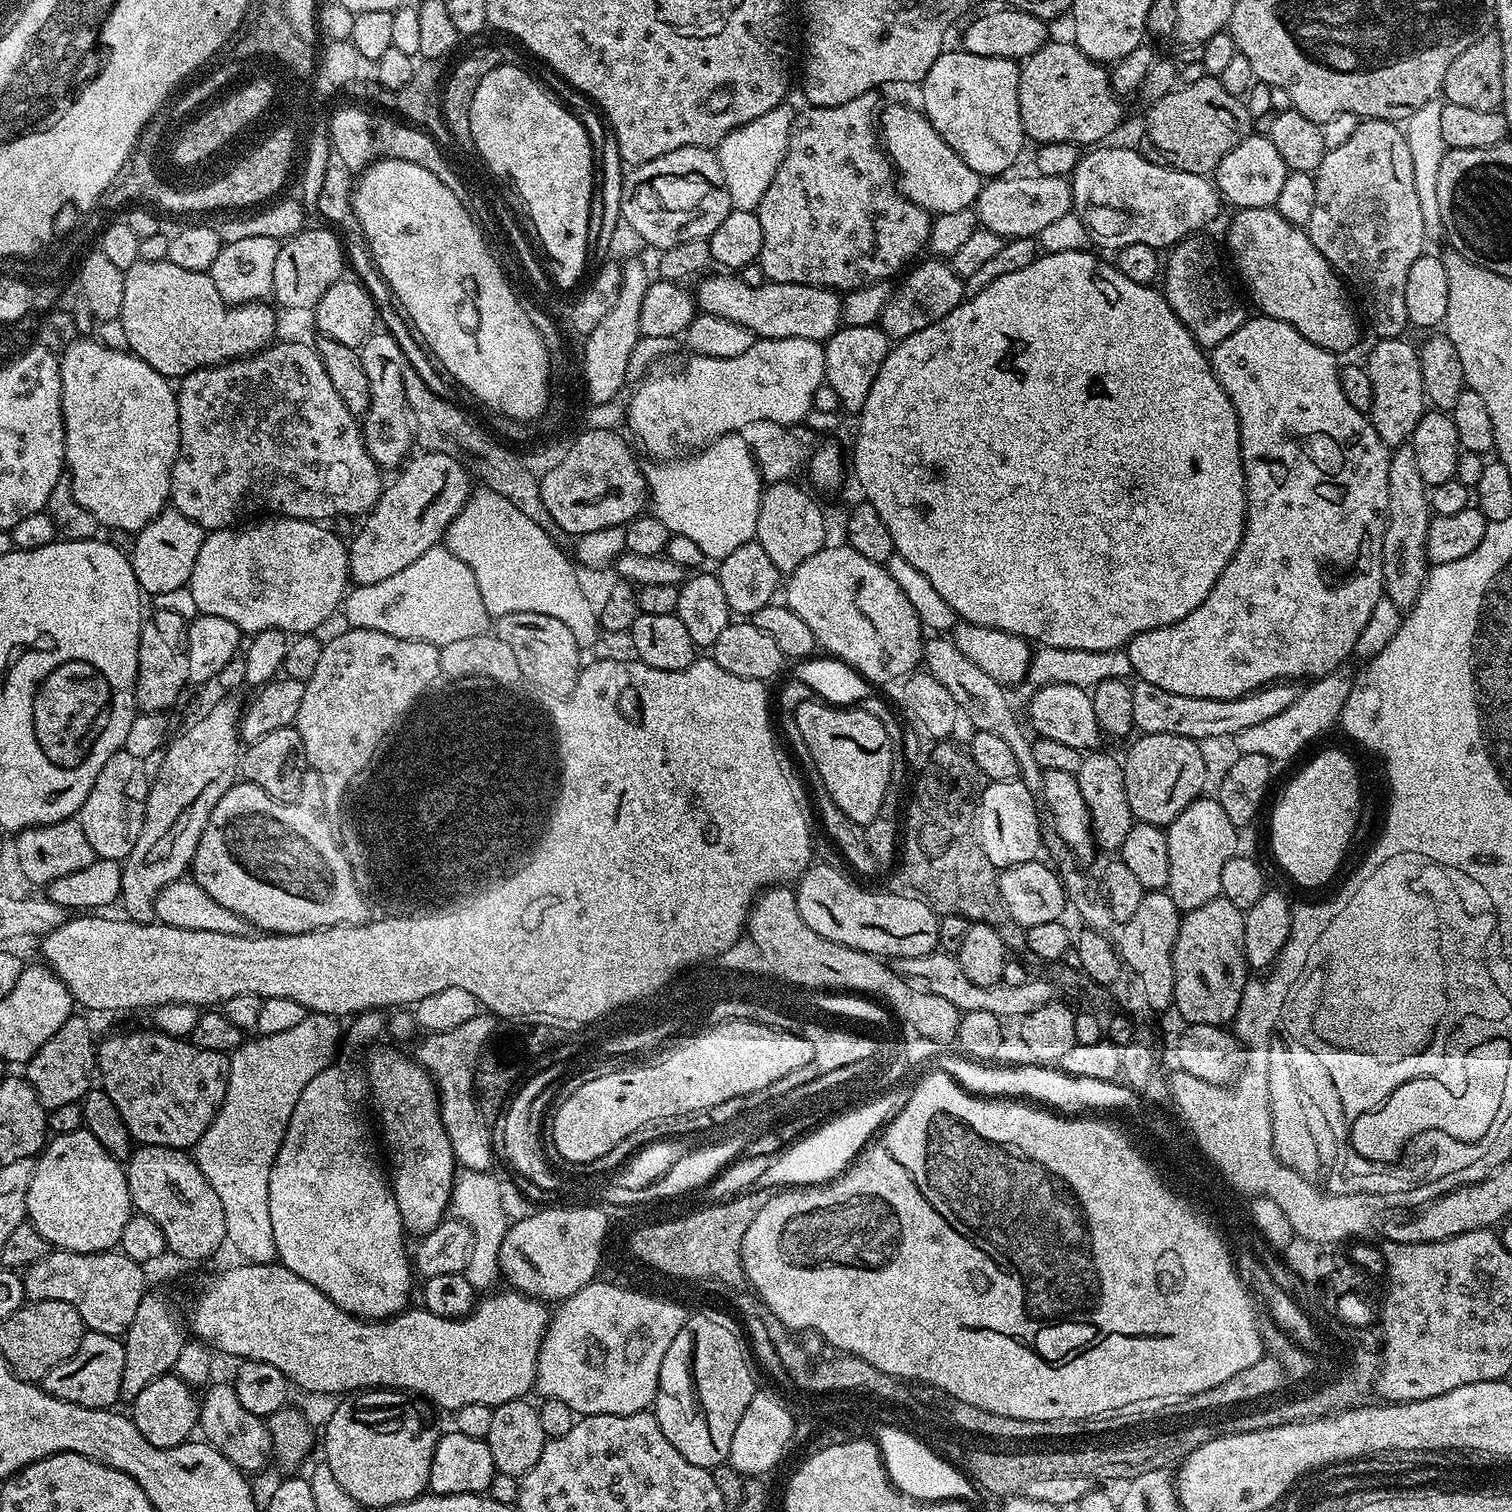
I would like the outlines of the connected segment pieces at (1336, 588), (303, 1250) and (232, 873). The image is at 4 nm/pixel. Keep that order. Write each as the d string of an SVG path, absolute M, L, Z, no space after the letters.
M1256 314L1253 320L1252 317L1245 319L1244 324L1238 326L1238 330L1230 334L1230 338L1226 338L1226 342L1211 349L1210 359L1222 390L1228 395L1238 414L1240 453L1246 490L1246 518L1240 549L1234 554L1234 558L1230 558L1218 582L1214 582L1214 590L1210 590L1206 602L1202 602L1198 610L1190 610L1186 618L1170 626L1140 632L1134 639L1128 641L1126 651L1133 673L1145 684L1170 690L1170 694L1182 694L1190 698L1233 700L1239 696L1248 696L1260 688L1266 688L1277 682L1301 682L1300 680L1307 681L1309 678L1328 675L1337 671L1343 665L1340 663L1348 655L1351 657L1355 653L1358 634L1362 634L1366 622L1370 622L1370 614L1374 606L1378 606L1378 602L1385 595L1382 542L1384 525L1388 523L1390 449L1382 442L1382 438L1378 438L1371 419L1365 413L1354 410L1350 402L1346 402L1346 394L1342 394L1340 385L1337 357L1322 346L1314 346L1314 342L1302 338L1302 334L1294 330L1294 326L1278 318Z
M333 1062L323 1068L310 1082L306 1082L306 1090L298 1094L298 1103L294 1105L294 1114L290 1114L290 1122L286 1126L286 1134L282 1138L282 1146L278 1150L278 1158L274 1158L274 1166L270 1170L270 1226L274 1226L274 1246L276 1247L276 1260L285 1264L298 1278L306 1278L310 1286L318 1286L330 1302L334 1302L342 1310L354 1316L370 1320L387 1320L396 1316L409 1307L408 1295L412 1292L412 1276L414 1268L410 1263L410 1248L404 1245L406 1233L402 1214L398 1210L398 1202L392 1193L389 1173L380 1165L380 1156L376 1153L376 1144L368 1133L368 1124L364 1121L364 1100L366 1104L366 1076L352 1064L339 1064Z
M237 782L232 785L230 790L226 790L226 794L222 794L222 798L218 798L218 806L214 806L214 810L210 814L210 822L206 822L206 830L202 830L198 850L192 859L191 879L195 880L198 886L202 886L202 890L206 890L206 894L210 894L210 898L214 898L214 902L226 906L226 910L234 910L234 914L238 914L253 929L264 934L289 936L290 934L313 932L319 928L332 928L336 924L362 924L370 916L370 905L360 893L358 882L354 882L350 862L344 857L344 849L337 842L336 836L329 833L321 809L315 803L313 805L304 803L278 802L274 798L270 798L270 794L266 794L266 790L262 790L258 786L247 782Z

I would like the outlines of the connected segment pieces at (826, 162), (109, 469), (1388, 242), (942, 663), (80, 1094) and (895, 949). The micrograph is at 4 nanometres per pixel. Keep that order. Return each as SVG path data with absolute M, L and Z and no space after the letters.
M875 91L864 96L854 98L850 102L842 102L842 106L826 106L825 108L805 107L805 112L797 111L792 121L790 138L786 146L786 154L774 174L774 182L762 194L762 202L756 208L758 222L762 222L762 250L758 268L765 272L767 279L773 284L809 284L815 288L831 288L841 294L851 292L852 289L863 284L873 284L876 280L891 281L892 275L899 268L904 268L927 245L928 235L932 229L933 217L922 207L906 199L898 191L898 180L894 175L892 161L882 147L881 137L878 135L878 124L874 119L876 108Z
M77 338L67 349L59 353L60 377L62 378L62 418L64 419L64 463L67 475L72 482L74 502L82 506L82 510L90 510L94 514L97 525L113 528L116 532L129 532L135 534L141 532L159 512L164 511L169 503L170 478L172 467L176 461L176 455L180 453L180 431L178 430L178 402L176 401L176 388L171 384L169 377L158 374L146 362L142 362L137 356L125 350L119 352L108 348L95 338L83 340Z
M1367 118L1361 119L1357 124L1360 125L1337 148L1329 147L1325 151L1322 162L1316 167L1314 173L1316 177L1314 211L1310 213L1310 222L1306 226L1306 231L1310 242L1314 242L1318 254L1322 254L1322 258L1326 258L1328 265L1336 271L1337 276L1346 281L1347 287L1355 295L1356 292L1360 295L1361 305L1359 304L1359 307L1362 309L1362 316L1366 324L1366 319L1368 319L1368 324L1372 327L1373 337L1389 340L1395 336L1403 337L1405 335L1404 328L1409 327L1408 315L1406 314L1406 277L1409 276L1410 266L1414 266L1415 260L1425 255L1424 223L1422 222L1422 210L1418 207L1418 198L1414 191L1414 165L1410 162L1410 149L1406 146L1406 138L1401 125L1390 120L1369 120Z
M934 638L929 639L924 645L923 667L934 678L938 678L938 682L942 682L942 686L946 686L946 690L950 690L950 695L954 697L954 702L960 707L961 713L973 725L971 726L977 732L993 732L998 734L998 738L1004 739L1010 746L1010 750L1014 750L1014 758L1018 758L1018 766L1020 767L1020 779L1027 788L1034 794L1039 794L1042 790L1042 782L1044 781L1045 769L1038 766L1038 762L1034 762L1034 752L1032 750L1033 741L1028 740L1029 733L1020 729L1020 724L1016 721L1012 714L1012 708L1008 705L1008 696L1005 685L994 682L994 678L990 678L990 674L986 674L978 666L974 666L974 662L970 662L970 658L966 658L966 654L962 654L958 650L956 644L951 638Z
M79 1014L69 1016L66 1022L62 1022L58 1034L54 1034L54 1038L50 1038L50 1042L46 1042L46 1046L42 1046L38 1054L28 1059L27 1082L34 1090L34 1094L38 1094L45 1109L51 1110L58 1106L75 1104L83 1100L89 1088L93 1087L94 1073L97 1071L98 1044L95 1039L92 1041L92 1028L87 1020L89 1017L84 1016Z
M816 862L800 877L794 895L804 925L842 946L881 958L892 956L896 960L928 956L937 951L940 921L932 907L914 895L891 891L871 892L868 888L859 888L838 869Z

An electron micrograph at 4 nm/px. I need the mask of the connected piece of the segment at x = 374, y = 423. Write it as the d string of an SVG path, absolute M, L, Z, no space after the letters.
M387 330L373 331L359 349L362 370L366 374L370 388L370 402L362 417L364 445L381 469L399 469L409 459L408 451L414 448L412 417L408 414L404 370L406 361L396 339Z

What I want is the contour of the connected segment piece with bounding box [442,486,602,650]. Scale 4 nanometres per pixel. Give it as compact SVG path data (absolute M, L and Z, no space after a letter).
M485 486L480 490L481 492L476 490L471 493L468 501L450 522L442 540L455 556L462 558L462 562L466 562L470 570L474 570L474 582L478 582L478 594L482 594L482 602L489 617L495 618L515 612L550 614L550 618L558 618L558 622L564 623L570 629L570 634L574 634L574 642L578 642L581 650L595 649L596 641L602 632L598 608L595 603L592 605L588 601L588 596L576 577L577 569L569 553L559 548L547 536L545 530L526 518L526 515L506 498L502 498L502 495Z

